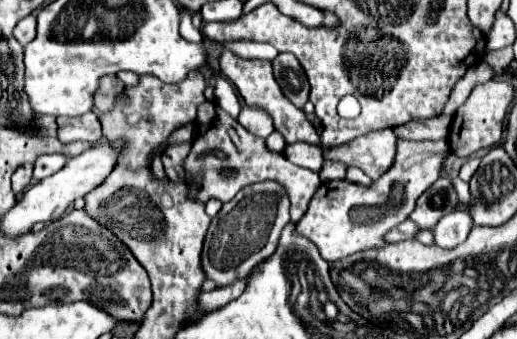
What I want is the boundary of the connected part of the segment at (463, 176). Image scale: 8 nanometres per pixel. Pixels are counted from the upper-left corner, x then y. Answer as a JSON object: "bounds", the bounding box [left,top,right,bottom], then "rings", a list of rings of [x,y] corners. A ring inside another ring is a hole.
{"bounds":[459,158,481,182],"rings":[[[474,158],[463,164],[459,171],[459,178],[465,182],[469,182],[471,176],[473,176],[473,174],[475,174],[475,172],[477,171],[480,162],[481,159]]]}

